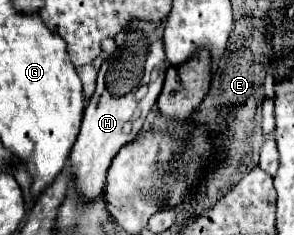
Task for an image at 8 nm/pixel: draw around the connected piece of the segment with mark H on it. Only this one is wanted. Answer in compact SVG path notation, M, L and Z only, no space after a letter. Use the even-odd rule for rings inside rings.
M153 35L153 45L155 47L151 47L151 51L147 53L147 59L145 59L145 65L143 65L143 75L141 75L139 83L129 93L113 95L105 87L105 81L99 79L97 89L95 89L93 97L89 99L89 105L85 107L85 115L83 115L83 121L81 121L81 131L79 131L77 141L71 149L71 167L75 171L75 183L79 183L79 191L83 191L83 195L91 195L91 199L95 195L103 193L105 177L107 177L107 171L109 171L109 165L111 165L113 157L119 153L121 147L125 147L127 143L133 143L133 139L137 139L151 107L155 105L155 101L161 93L163 59L165 59L161 37ZM155 67L159 69L159 75L153 81Z

